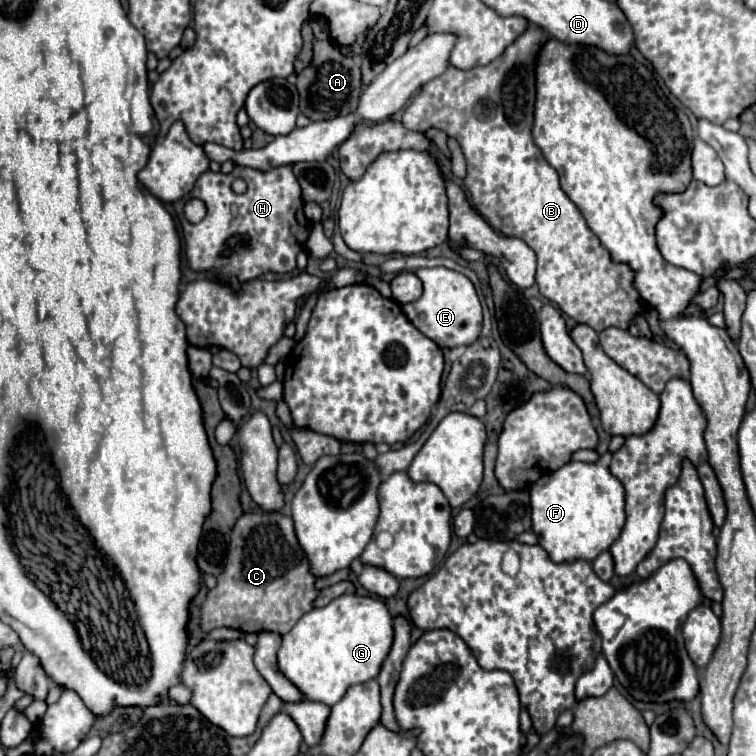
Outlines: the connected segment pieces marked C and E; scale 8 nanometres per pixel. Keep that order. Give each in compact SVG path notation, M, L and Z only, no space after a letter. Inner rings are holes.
M243 513L231 533L225 571L217 577L217 587L207 593L207 601L203 603L203 629L211 631L215 627L231 627L245 633L273 631L285 635L305 613L315 609L313 601L319 595L315 581L317 577L309 569L309 559L295 537L291 517L283 513Z
M433 267L433 269L419 269L417 277L423 281L423 295L409 305L403 305L403 313L407 319L429 339L433 339L439 347L457 347L457 345L471 345L481 333L481 303L475 293L473 283L451 269Z

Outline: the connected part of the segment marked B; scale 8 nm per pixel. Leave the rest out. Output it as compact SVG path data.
M527 29L519 35L495 61L483 67L457 69L449 67L437 79L425 83L421 93L407 105L403 125L413 131L427 131L429 127L443 129L449 137L457 139L467 159L465 187L471 195L475 209L499 233L523 239L537 255L537 287L543 297L553 301L565 315L577 323L603 331L607 327L629 329L639 315L649 311L649 303L635 289L635 271L627 263L615 263L611 253L599 243L597 235L587 227L581 211L559 187L557 171L545 161L541 149L531 137L533 105L535 105L535 59L547 35L541 29Z

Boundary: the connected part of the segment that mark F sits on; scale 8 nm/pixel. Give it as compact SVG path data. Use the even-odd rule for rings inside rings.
M603 453L597 463L571 461L557 471L543 475L531 487L531 519L539 545L555 563L577 559L593 561L619 539L625 525L625 489L609 473L611 453ZM545 537L545 545L543 545Z

